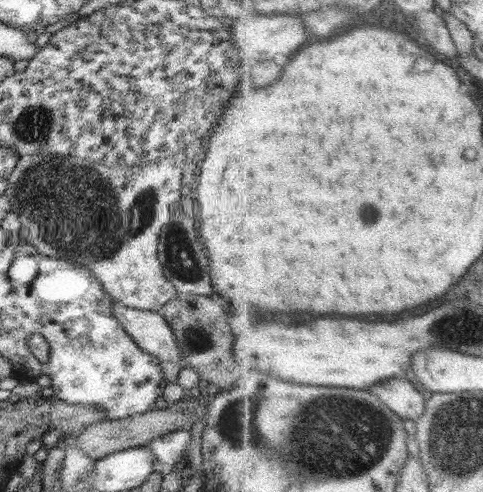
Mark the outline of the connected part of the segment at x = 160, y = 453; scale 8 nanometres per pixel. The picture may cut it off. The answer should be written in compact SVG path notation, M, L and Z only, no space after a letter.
M181 429L155 438L146 447L155 454L156 462L172 466L182 462L182 459L186 457L185 452L191 440L190 431Z

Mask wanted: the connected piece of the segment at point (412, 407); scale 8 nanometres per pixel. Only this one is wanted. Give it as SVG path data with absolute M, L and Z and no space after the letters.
M406 376L377 384L373 386L372 392L405 421L418 421L426 415L428 400L424 389L419 383L410 382Z

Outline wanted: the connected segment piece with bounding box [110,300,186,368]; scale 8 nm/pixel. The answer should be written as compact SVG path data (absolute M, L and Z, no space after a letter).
M111 300L110 314L120 322L142 351L160 361L180 362L182 368L186 367L180 358L180 348L173 330L159 313L126 307Z

